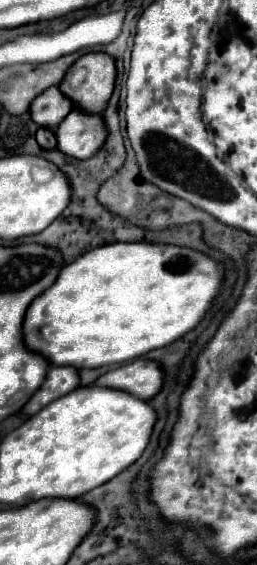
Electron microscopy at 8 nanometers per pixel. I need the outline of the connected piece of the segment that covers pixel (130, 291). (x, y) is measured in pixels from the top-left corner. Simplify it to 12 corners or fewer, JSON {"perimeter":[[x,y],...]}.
{"perimeter":[[105,244],[29,306],[57,366],[135,360],[191,332],[225,266]]}

